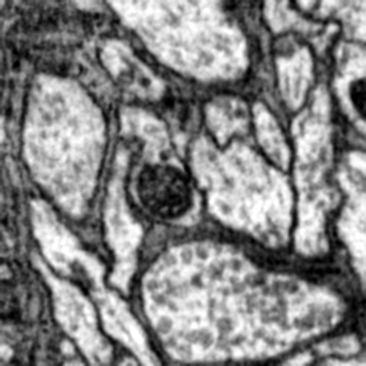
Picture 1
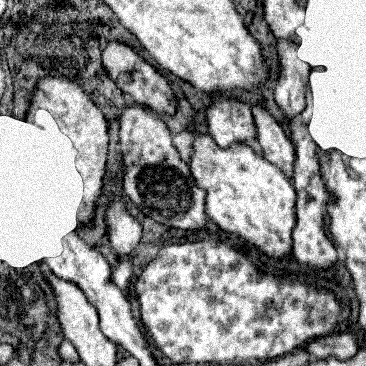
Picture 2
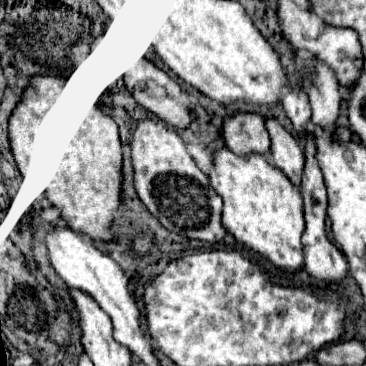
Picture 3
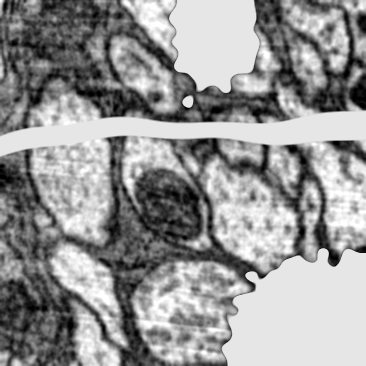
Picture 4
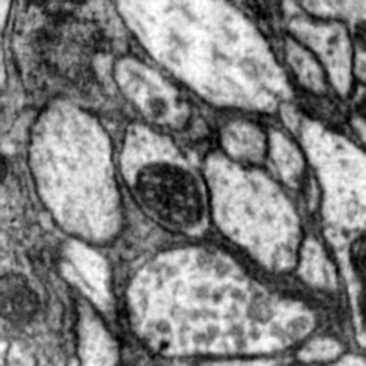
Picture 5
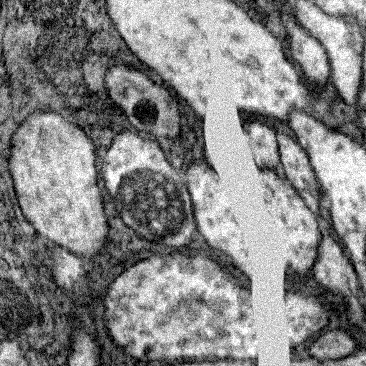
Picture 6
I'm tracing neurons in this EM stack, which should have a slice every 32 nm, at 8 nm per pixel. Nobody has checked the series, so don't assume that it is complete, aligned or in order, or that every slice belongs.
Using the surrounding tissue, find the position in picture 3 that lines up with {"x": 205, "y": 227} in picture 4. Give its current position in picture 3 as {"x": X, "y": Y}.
{"x": 219, "y": 218}

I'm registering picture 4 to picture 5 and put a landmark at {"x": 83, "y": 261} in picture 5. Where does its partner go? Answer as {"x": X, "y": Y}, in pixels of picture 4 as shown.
{"x": 84, "y": 268}

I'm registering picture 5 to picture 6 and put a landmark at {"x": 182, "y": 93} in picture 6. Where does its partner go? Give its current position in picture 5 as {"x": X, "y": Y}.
{"x": 193, "y": 89}

